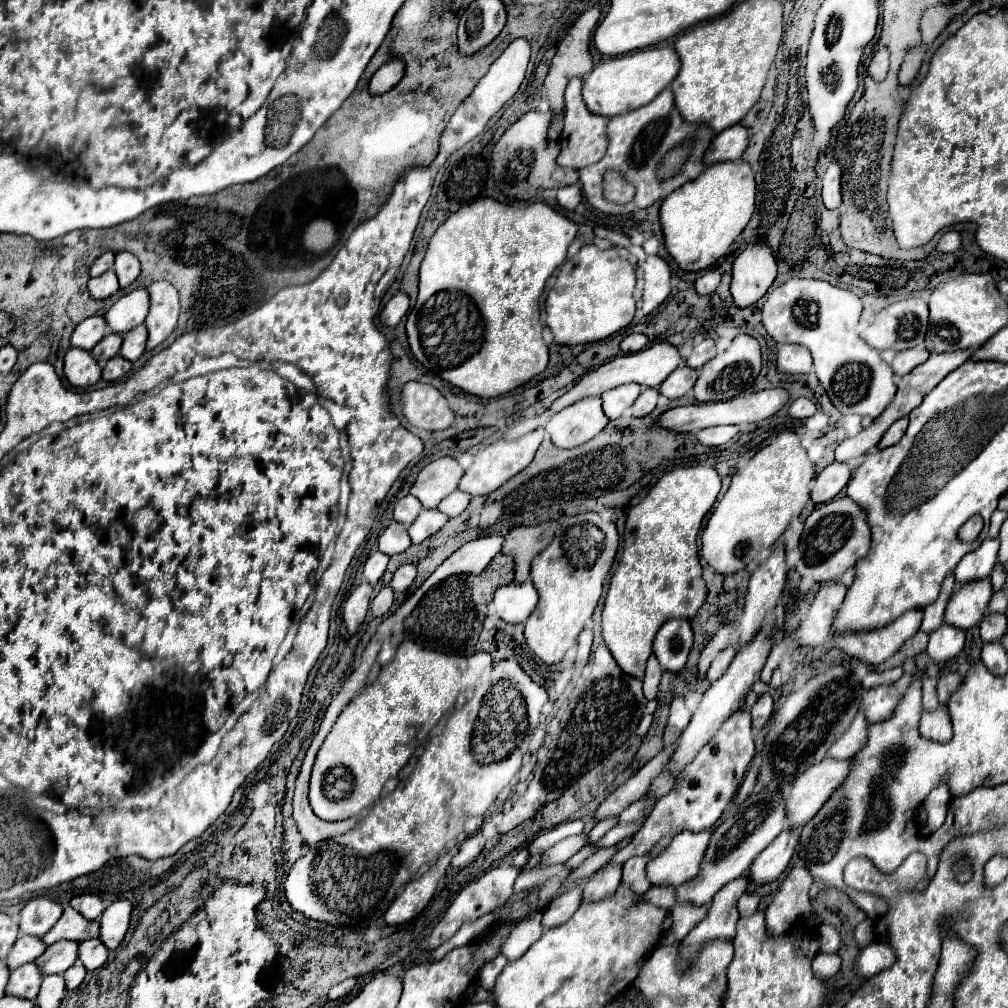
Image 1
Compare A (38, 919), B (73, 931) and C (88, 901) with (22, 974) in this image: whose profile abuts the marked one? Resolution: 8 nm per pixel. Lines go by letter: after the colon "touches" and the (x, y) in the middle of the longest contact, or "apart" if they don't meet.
A: apart
B: apart
C: apart

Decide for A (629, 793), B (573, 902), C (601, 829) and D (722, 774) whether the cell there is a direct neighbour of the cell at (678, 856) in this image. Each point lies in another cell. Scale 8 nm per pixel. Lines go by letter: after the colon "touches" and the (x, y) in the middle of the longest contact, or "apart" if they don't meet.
A: apart
B: apart
C: apart
D: touches (679, 833)

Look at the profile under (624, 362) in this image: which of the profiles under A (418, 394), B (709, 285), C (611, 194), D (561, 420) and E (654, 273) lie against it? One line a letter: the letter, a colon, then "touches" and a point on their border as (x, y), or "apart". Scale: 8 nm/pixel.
A: apart
B: apart
C: apart
D: touches (572, 403)
E: apart

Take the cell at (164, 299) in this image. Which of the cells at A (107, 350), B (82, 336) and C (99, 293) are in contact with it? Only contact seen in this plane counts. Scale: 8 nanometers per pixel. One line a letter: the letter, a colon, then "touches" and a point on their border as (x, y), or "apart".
A: apart
B: apart
C: apart

